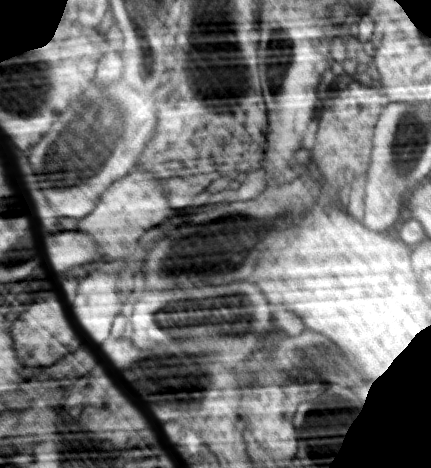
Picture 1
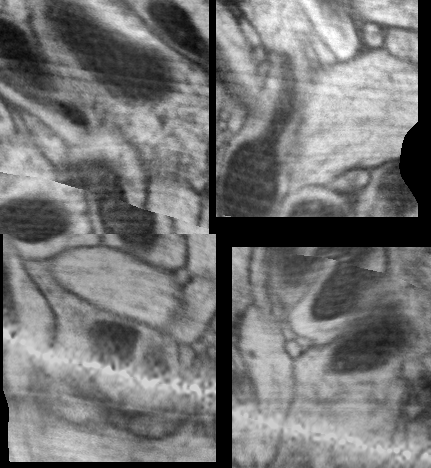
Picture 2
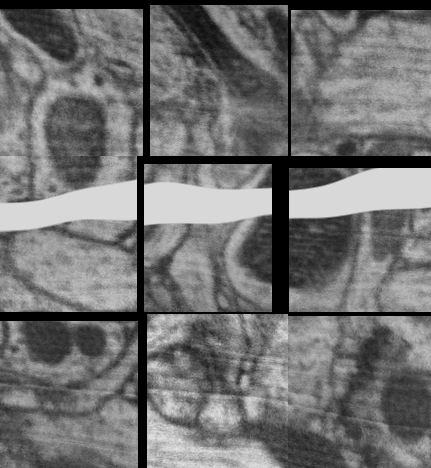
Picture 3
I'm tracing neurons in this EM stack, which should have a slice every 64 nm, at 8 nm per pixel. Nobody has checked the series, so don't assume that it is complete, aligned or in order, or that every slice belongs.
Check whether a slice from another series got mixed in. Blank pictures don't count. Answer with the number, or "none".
none

